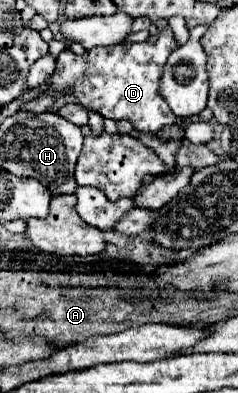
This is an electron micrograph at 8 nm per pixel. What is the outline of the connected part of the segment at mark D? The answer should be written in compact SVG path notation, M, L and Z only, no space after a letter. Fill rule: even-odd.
M170 28L162 30L158 36L150 36L140 44L118 44L110 48L92 48L86 56L76 56L72 50L64 50L56 58L56 72L52 76L54 90L72 90L78 102L100 112L104 118L130 120L134 128L144 134L154 134L162 126L176 124L176 116L170 114L166 102L158 94L158 78L166 58L178 44ZM100 76L100 80L98 80Z

